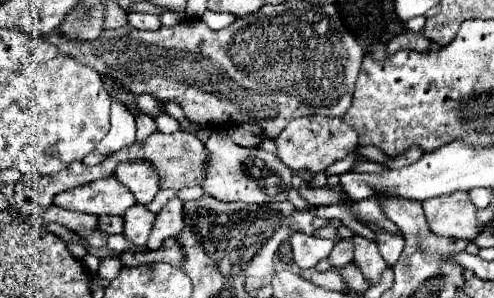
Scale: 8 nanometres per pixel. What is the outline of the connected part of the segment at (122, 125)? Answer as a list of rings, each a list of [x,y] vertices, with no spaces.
[[[118,101],[112,103],[110,109],[110,131],[108,135],[96,145],[92,153],[88,153],[82,163],[84,165],[98,165],[112,153],[116,153],[122,147],[128,147],[136,143],[136,121],[134,115]]]

